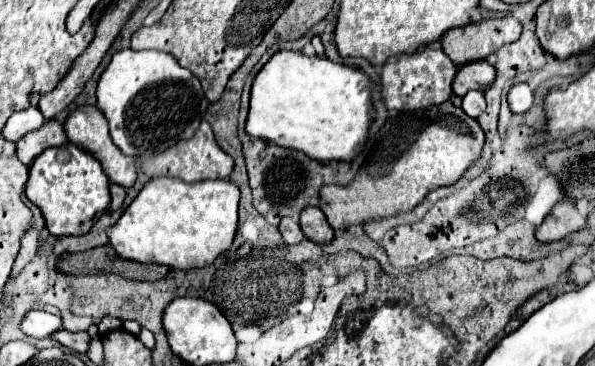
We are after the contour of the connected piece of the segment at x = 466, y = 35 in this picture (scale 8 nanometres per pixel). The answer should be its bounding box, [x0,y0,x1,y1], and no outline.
[442,16,522,66]

